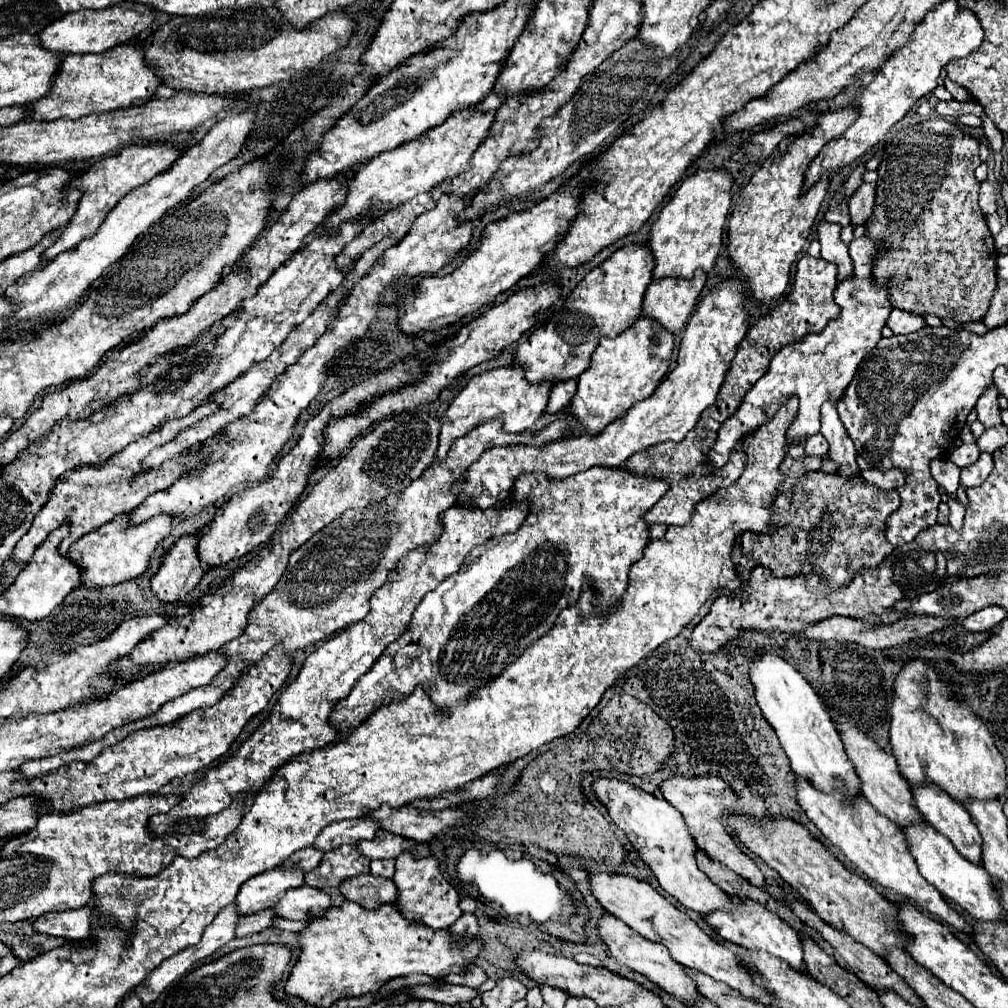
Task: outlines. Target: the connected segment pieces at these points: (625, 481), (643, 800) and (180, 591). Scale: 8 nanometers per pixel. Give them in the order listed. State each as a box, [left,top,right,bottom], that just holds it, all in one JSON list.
[[331,467,669,731],[591,777,731,915],[151,535,203,603]]

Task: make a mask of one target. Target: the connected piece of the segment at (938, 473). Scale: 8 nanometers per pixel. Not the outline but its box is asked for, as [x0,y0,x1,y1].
[931,457,961,497]

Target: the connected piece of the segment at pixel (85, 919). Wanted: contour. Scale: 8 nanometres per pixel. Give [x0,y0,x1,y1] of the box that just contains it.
[33,905,95,939]

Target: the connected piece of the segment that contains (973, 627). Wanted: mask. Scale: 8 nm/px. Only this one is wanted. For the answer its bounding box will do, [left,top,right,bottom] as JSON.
[963,605,1007,631]

